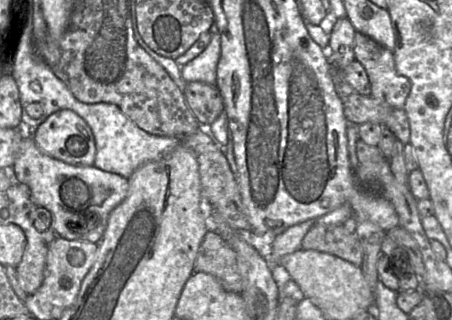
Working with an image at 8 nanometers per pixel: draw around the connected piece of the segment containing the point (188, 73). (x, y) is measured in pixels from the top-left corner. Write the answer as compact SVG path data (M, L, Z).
M220 33L212 35L207 48L196 58L189 61L181 69L183 80L188 82L199 81L216 85L217 65L221 55Z

